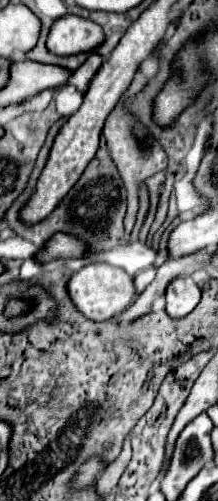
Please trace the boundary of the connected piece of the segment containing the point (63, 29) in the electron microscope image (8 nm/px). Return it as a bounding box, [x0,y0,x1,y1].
[47,16,105,56]

